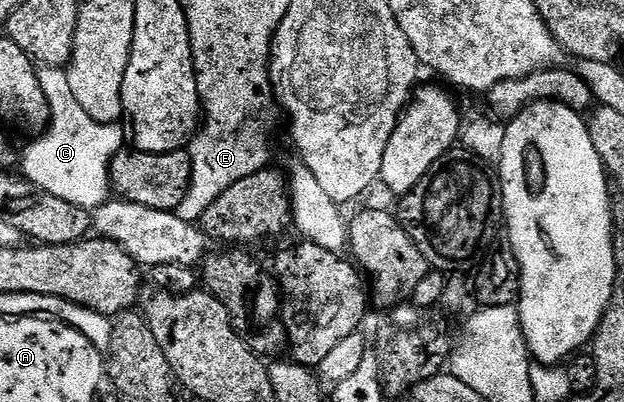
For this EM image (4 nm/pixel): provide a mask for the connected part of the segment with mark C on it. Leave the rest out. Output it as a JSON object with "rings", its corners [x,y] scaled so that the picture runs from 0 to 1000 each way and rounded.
{"rings":[[[64,167],[61,179],[67,229],[72,231],[74,251],[79,254],[83,294],[74,328],[51,351],[54,356],[48,358],[37,376],[34,396],[30,388],[29,415],[32,405],[37,430],[48,453],[56,458],[54,465],[59,473],[77,478],[83,488],[111,500],[115,510],[125,510],[127,517],[152,525],[163,507],[170,505],[178,488],[175,410],[179,405],[181,388],[192,373],[197,373],[200,363],[200,318],[197,326],[194,308],[171,308],[151,301],[151,291],[144,291],[144,281],[138,281],[138,271],[131,271],[131,261],[125,261],[125,249],[119,244],[119,231],[112,224],[107,174],[93,167]]]}

